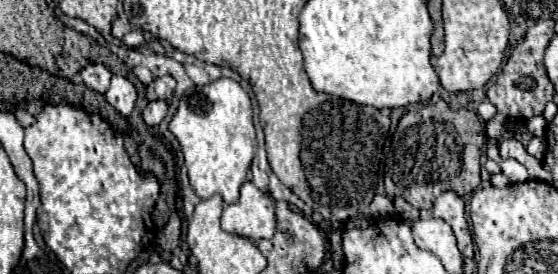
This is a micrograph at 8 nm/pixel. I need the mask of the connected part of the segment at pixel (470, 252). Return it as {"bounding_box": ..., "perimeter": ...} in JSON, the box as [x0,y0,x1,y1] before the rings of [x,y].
{"bounding_box":[432,192,474,258],"perimeter":[[[444,192],[440,198],[436,198],[434,208],[432,208],[432,218],[442,218],[448,222],[458,238],[458,248],[464,258],[474,256],[474,246],[472,246],[472,236],[468,230],[466,212],[464,212],[464,200],[456,192]]]}

